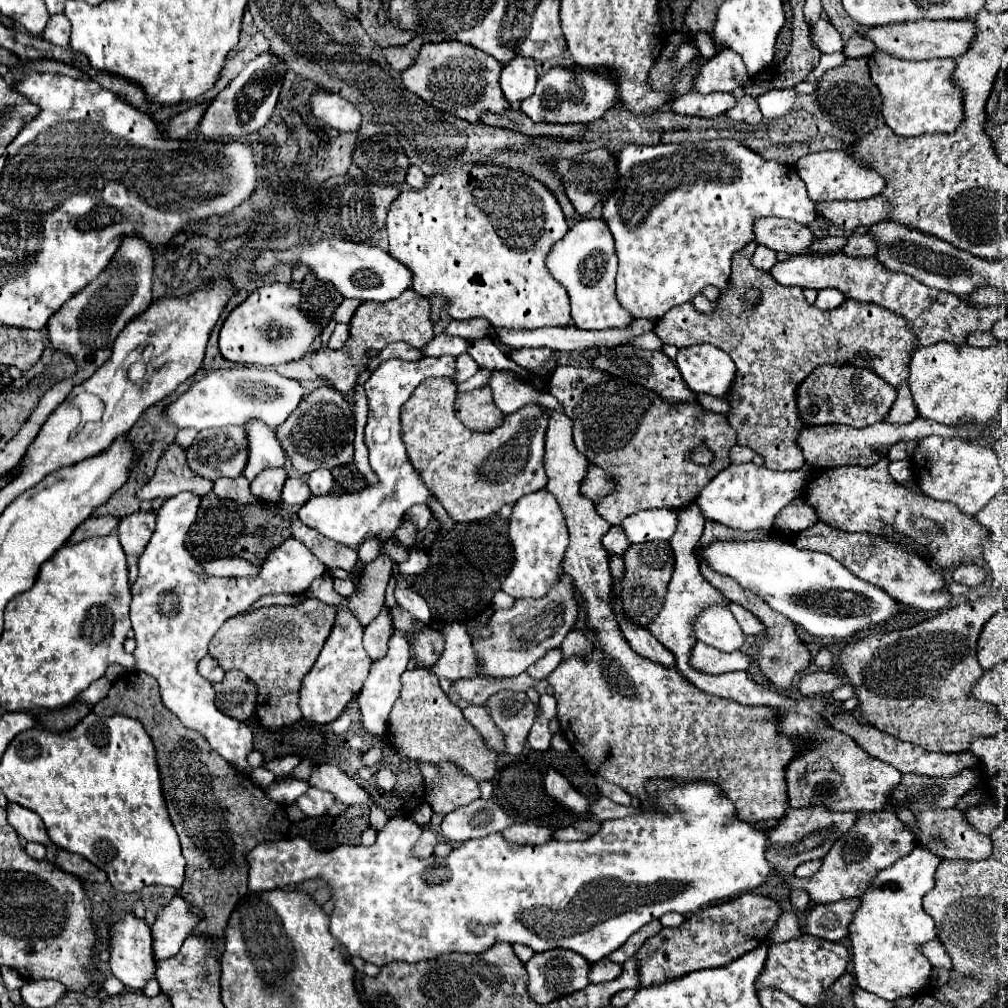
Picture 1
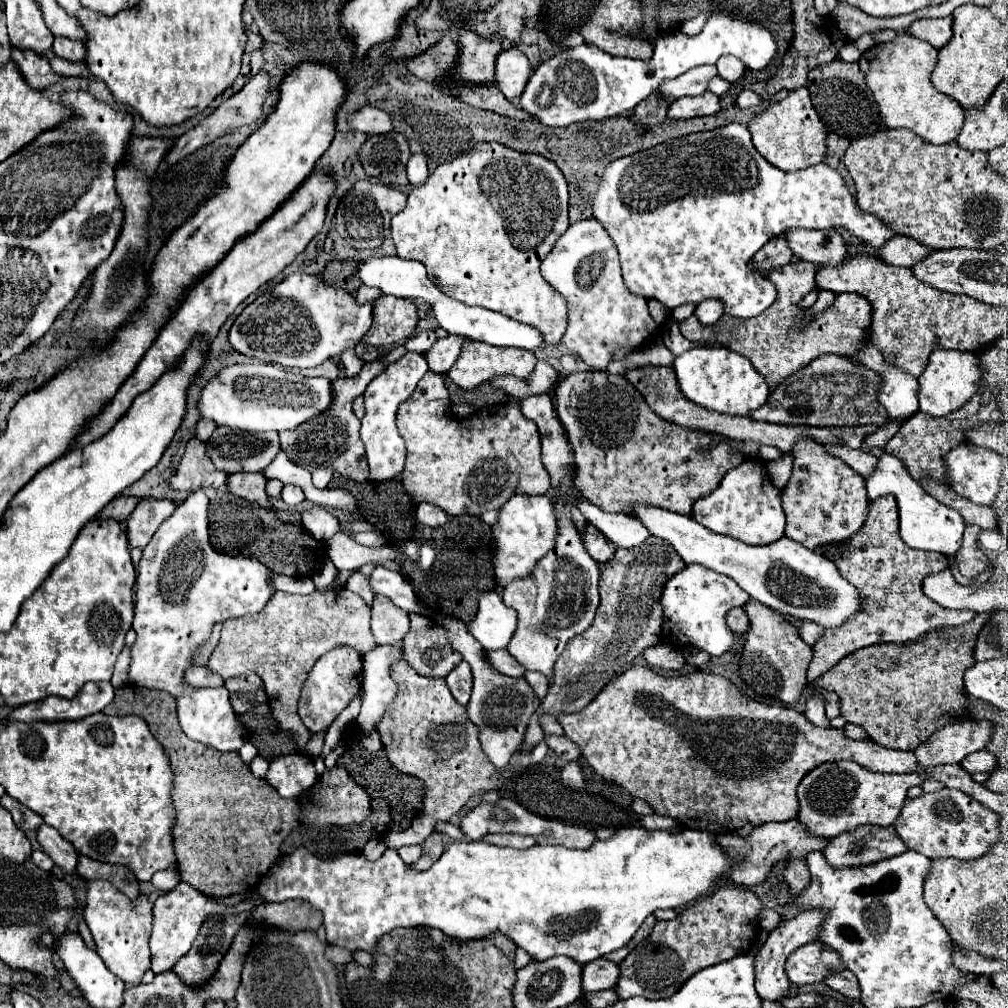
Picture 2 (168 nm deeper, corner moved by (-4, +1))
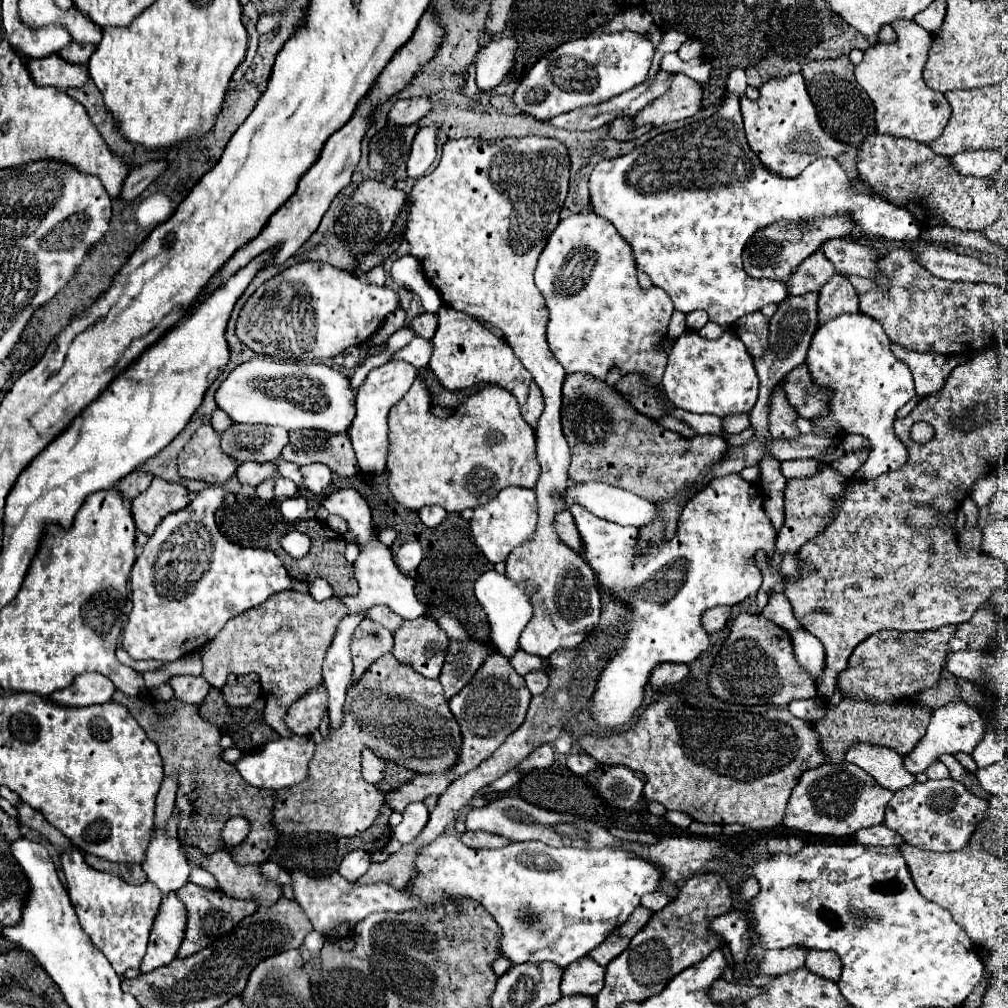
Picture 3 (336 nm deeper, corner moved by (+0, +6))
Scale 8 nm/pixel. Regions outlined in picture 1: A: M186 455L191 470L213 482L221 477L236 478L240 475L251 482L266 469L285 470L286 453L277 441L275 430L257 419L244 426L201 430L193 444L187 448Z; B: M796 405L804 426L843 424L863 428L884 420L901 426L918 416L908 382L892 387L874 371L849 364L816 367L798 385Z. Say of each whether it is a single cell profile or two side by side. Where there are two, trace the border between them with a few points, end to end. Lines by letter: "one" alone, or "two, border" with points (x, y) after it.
A: two, border (244, 426), (247, 442), (247, 461), (242, 472), (243, 474)
B: two, border (896, 387), (896, 396), (885, 416), (886, 419)

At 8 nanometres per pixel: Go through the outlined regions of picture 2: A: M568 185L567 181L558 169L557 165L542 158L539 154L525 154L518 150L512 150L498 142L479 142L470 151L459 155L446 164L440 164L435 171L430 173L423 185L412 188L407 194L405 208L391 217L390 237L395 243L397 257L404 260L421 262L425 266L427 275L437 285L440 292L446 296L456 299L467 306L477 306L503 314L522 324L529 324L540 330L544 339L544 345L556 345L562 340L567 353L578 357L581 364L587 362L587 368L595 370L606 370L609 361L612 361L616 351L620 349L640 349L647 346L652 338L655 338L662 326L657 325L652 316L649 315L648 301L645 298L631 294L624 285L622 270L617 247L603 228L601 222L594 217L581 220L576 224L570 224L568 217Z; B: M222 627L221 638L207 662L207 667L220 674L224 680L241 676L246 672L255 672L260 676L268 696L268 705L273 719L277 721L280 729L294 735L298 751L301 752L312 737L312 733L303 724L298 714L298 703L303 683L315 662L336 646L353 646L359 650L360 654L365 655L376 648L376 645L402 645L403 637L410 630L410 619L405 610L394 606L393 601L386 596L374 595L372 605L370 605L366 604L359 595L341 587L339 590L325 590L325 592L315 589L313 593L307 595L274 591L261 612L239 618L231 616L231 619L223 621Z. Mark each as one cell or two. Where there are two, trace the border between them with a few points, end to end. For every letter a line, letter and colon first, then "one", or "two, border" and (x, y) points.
A: two, border (570, 224), (539, 264), (542, 277), (563, 296), (567, 305), (567, 324), (562, 339)
B: two, border (372, 605), (369, 629), (376, 644)

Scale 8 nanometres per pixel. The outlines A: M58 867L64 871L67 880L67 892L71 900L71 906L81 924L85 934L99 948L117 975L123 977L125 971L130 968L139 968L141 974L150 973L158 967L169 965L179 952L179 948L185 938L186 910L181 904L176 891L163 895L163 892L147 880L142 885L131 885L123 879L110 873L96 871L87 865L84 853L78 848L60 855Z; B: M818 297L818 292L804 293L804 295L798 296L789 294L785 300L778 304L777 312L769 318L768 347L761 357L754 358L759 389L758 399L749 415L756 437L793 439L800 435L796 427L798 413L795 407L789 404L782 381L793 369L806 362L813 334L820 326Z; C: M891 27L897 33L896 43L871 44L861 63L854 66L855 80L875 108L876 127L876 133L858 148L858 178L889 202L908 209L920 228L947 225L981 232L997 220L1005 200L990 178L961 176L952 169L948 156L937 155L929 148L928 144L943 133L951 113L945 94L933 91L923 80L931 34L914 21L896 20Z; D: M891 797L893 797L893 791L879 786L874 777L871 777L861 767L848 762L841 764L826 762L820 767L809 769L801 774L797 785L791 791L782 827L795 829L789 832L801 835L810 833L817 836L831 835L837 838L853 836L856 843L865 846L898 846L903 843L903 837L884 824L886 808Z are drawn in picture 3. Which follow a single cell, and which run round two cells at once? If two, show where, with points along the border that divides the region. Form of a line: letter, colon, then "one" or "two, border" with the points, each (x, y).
A: two, border (164, 896), (153, 919), (145, 952), (138, 967)
B: two, border (781, 383), (779, 382), (770, 391), (767, 426), (771, 437)
C: two, border (876, 133), (911, 138), (927, 144)
D: two, border (883, 823), (880, 822), (861, 828), (853, 836)

